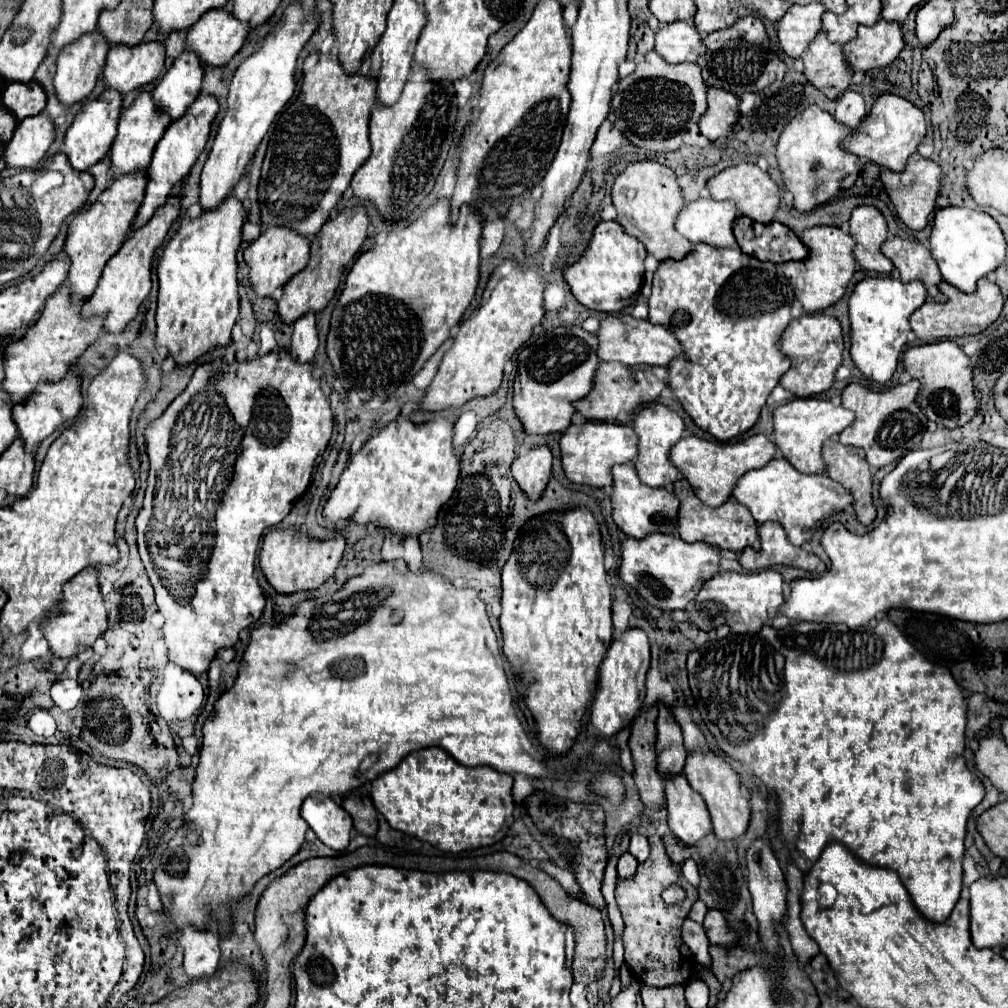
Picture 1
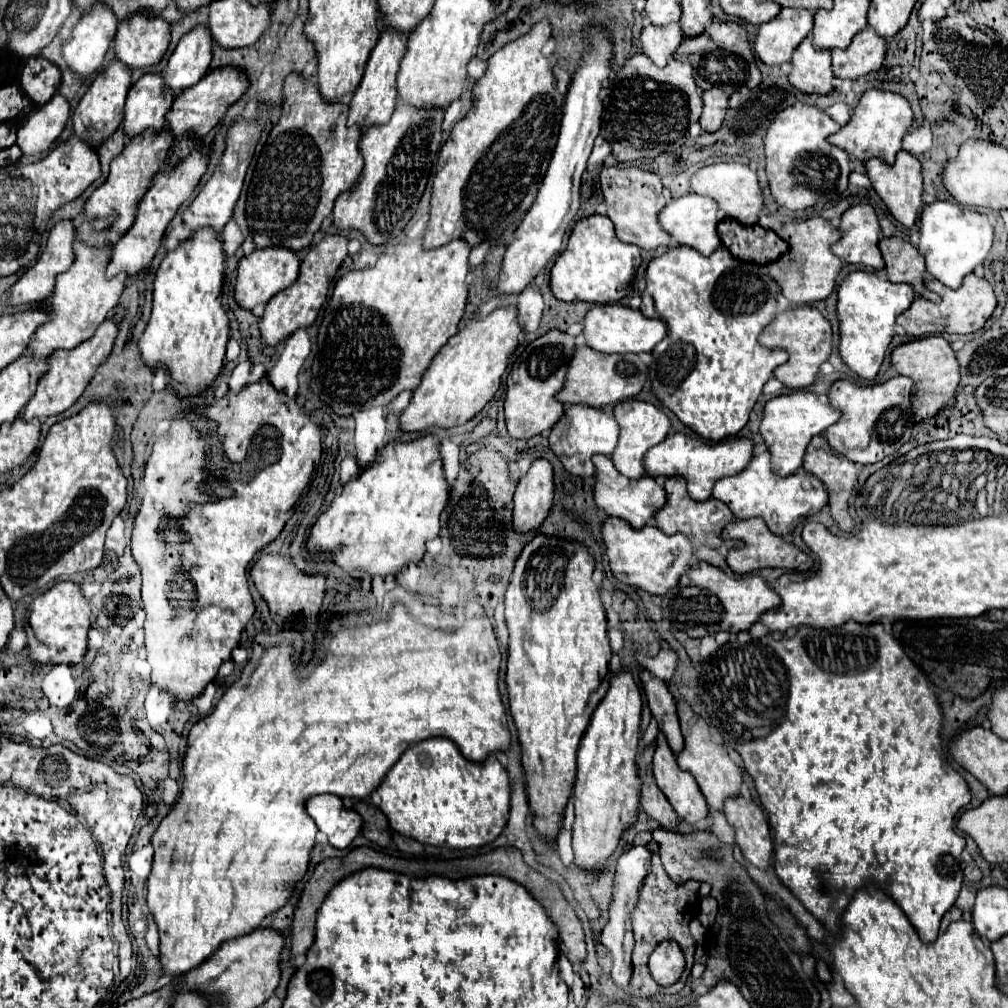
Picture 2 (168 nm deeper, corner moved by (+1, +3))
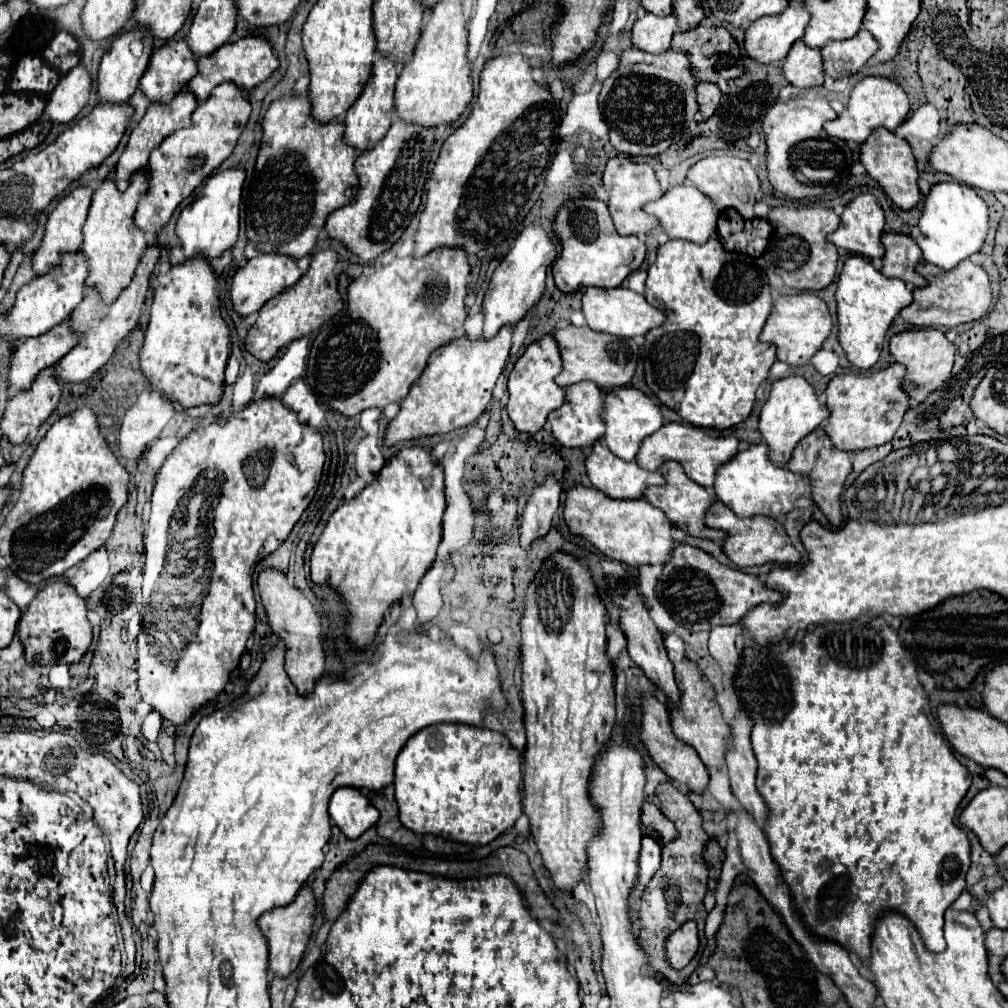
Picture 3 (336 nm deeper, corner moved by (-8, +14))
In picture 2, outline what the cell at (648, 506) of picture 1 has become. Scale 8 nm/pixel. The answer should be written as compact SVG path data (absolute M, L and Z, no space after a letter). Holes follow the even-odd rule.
M595 455L593 463L597 467L597 477L595 477L595 503L601 511L605 511L609 517L619 517L623 521L627 521L635 531L639 531L641 527L645 527L655 513L667 503L665 499L665 489L659 487L655 483L655 479L651 477L641 477L641 479L627 479L623 477L613 461L605 455Z

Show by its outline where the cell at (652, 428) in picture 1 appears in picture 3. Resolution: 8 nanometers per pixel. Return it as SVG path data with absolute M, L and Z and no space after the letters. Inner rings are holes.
M620 386L614 388L612 392L608 392L604 396L604 424L606 424L606 432L604 432L604 442L610 448L612 454L616 454L618 458L630 462L636 460L636 452L642 444L642 440L646 436L650 436L652 432L656 432L662 426L662 412L660 406L644 396L640 390L632 388L632 386Z

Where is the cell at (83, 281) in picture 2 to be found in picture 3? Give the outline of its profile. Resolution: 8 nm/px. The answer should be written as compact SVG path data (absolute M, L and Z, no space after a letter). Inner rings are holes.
M138 170L132 176L132 182L124 192L118 190L112 178L106 178L94 192L90 212L82 228L84 234L82 250L90 262L86 286L94 286L102 294L102 300L106 304L112 304L118 298L118 294L124 290L124 286L130 284L132 274L140 262L140 256L148 248L146 236L140 234L136 226L132 226L132 218L136 212L136 202L140 202L140 194L144 194L144 170Z

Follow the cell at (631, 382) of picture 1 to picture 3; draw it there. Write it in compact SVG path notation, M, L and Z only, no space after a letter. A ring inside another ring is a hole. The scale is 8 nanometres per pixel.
M566 324L556 328L552 336L558 342L558 350L562 356L562 372L556 376L556 384L566 388L582 380L590 380L600 388L616 388L624 386L632 380L636 362L638 362L638 346L632 338L620 338L604 332L596 332L588 326Z

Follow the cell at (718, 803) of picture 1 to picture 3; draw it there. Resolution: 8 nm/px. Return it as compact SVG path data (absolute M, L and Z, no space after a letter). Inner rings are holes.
M688 658L682 662L676 662L674 672L676 672L676 684L682 698L678 704L668 702L672 732L698 752L706 768L722 768L724 752L726 752L726 736L730 734L730 728L722 718L720 706L716 702L716 692L712 684L708 682L708 678L702 676L698 666Z

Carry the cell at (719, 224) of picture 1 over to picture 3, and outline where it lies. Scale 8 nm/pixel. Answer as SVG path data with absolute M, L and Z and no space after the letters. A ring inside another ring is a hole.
M680 184L680 186L674 186L670 190L666 190L662 198L658 198L654 202L646 202L644 210L658 218L658 222L664 228L664 232L668 234L668 238L678 238L678 240L688 240L688 242L694 242L694 244L704 244L716 232L718 212L716 212L714 204L710 202L710 198L706 198L706 194L702 194L692 184Z

